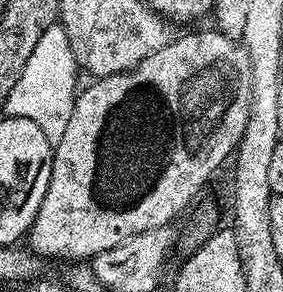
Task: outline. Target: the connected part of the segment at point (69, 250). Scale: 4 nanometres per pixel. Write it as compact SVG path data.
M215 29L196 31L193 35L182 36L181 39L173 38L162 49L150 53L150 57L146 57L131 71L106 75L92 82L96 83L90 84L85 91L83 88L77 94L70 121L66 124L66 133L63 134L62 141L54 147L50 185L26 236L27 250L49 261L90 261L98 253L114 249L114 245L122 245L122 241L130 237L138 237L138 233L167 228L171 219L178 218L195 201L196 194L211 181L212 174L227 159L229 162L230 156L240 146L240 138L244 135L246 121L250 117L252 70L248 51L237 40Z

